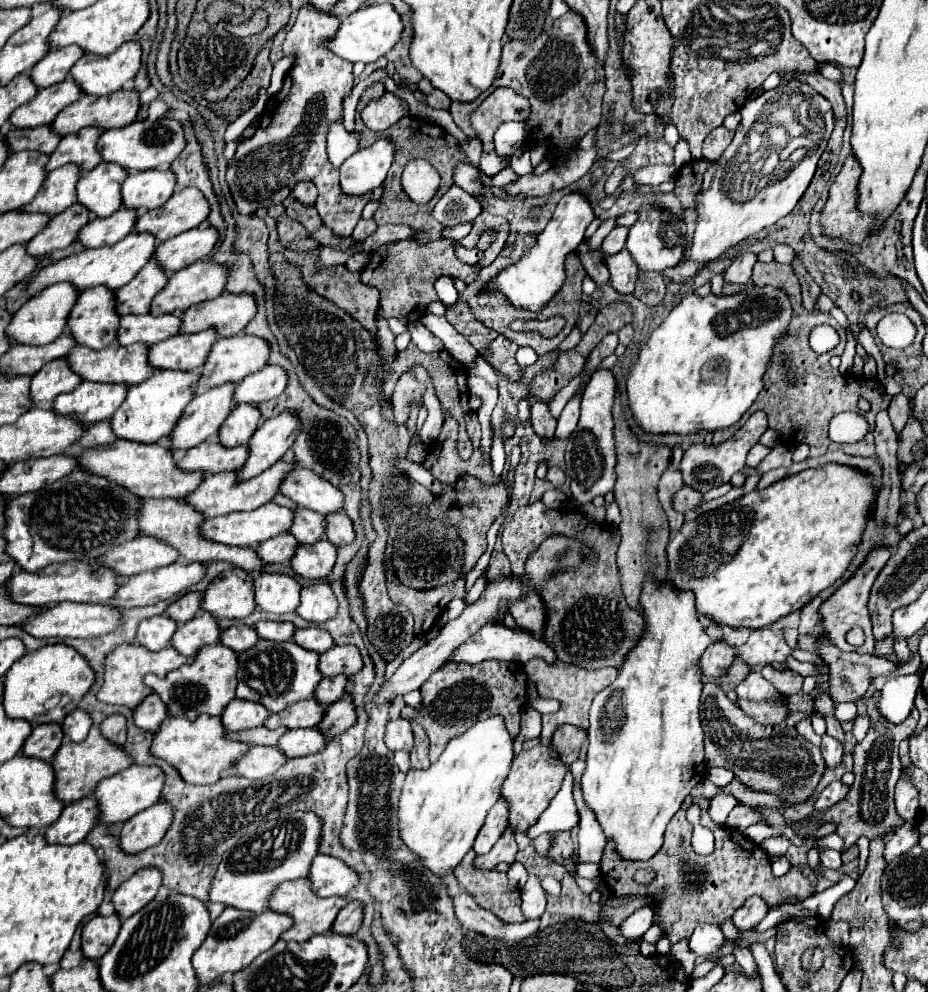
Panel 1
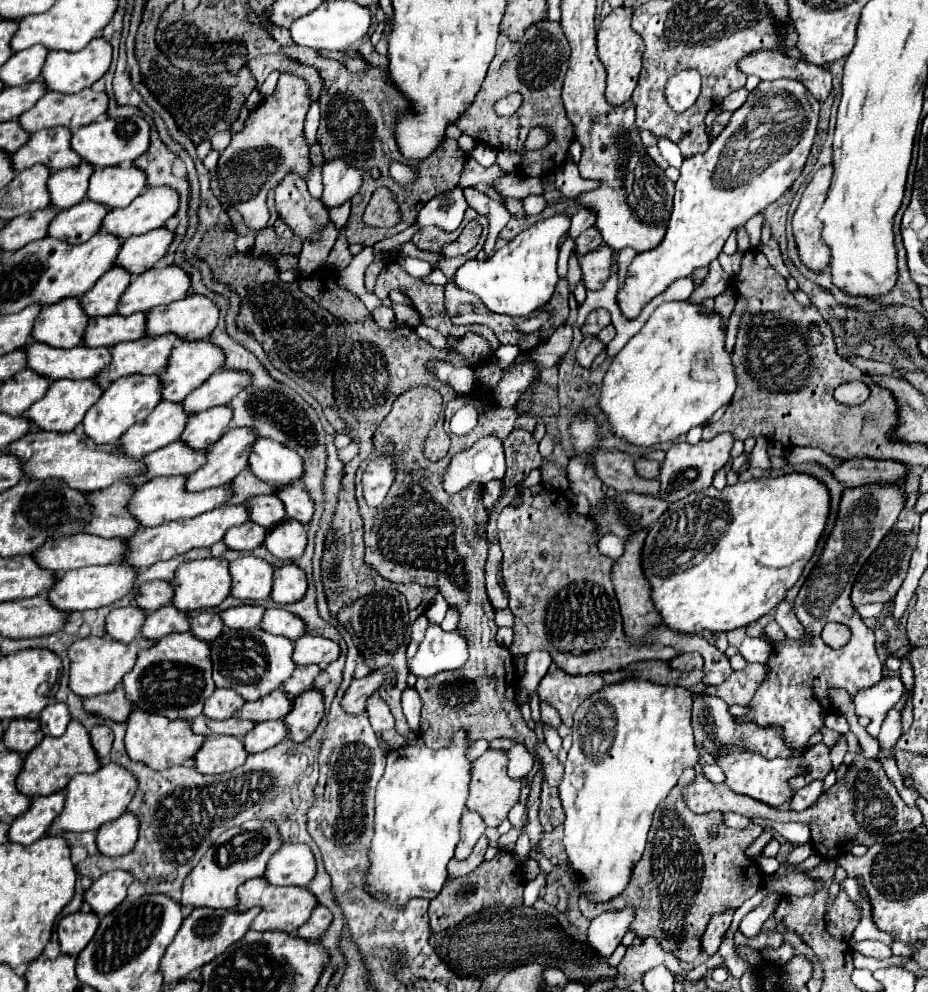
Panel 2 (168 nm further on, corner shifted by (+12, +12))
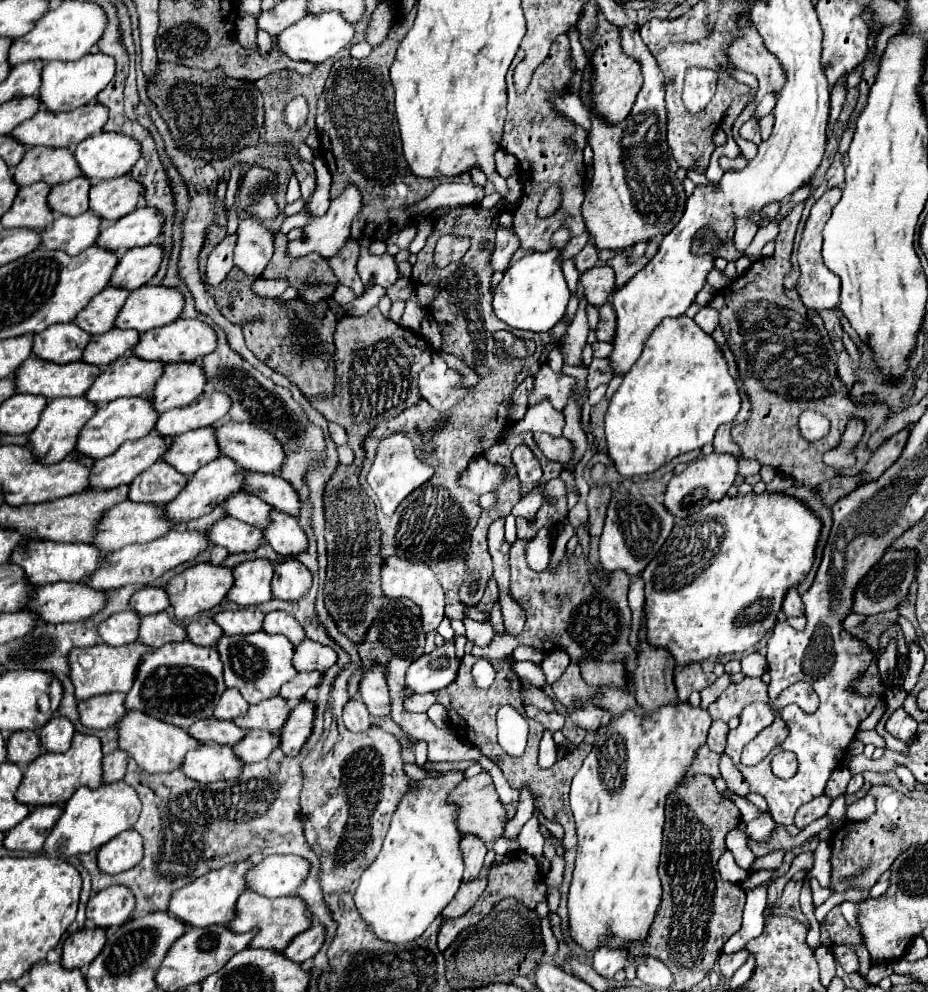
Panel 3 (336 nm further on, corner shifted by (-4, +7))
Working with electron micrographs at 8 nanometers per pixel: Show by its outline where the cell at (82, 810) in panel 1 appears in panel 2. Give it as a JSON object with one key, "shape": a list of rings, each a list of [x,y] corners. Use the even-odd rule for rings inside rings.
{"shape":[[[56,792],[44,798],[32,798],[30,808],[10,824],[8,840],[26,846],[42,838],[52,820],[62,812],[64,798],[64,792]]]}

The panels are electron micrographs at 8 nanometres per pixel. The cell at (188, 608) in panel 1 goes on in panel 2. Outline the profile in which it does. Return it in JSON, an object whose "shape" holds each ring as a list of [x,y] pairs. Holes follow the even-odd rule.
{"shape":[[[144,582],[138,588],[136,594],[136,604],[138,608],[142,608],[144,612],[154,612],[160,606],[166,606],[172,602],[172,586],[170,582]]]}

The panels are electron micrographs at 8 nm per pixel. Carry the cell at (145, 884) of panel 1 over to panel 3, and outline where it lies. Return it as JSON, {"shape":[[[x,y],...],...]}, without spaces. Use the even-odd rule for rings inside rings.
{"shape":[[[112,885],[88,901],[86,917],[98,927],[118,927],[130,919],[136,899],[126,885]]]}

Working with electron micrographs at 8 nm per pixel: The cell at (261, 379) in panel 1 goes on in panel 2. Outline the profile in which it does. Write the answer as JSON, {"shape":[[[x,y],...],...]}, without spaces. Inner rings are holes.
{"shape":[[[220,370],[212,374],[200,388],[190,392],[182,400],[182,408],[186,414],[202,412],[214,406],[224,406],[240,392],[240,388],[246,388],[250,384],[250,376],[246,372],[238,370]]]}

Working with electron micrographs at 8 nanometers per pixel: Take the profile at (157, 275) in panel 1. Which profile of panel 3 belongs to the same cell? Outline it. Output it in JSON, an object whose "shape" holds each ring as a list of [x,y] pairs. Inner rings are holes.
{"shape":[[[108,285],[106,289],[100,291],[100,295],[96,295],[96,299],[92,303],[88,303],[78,317],[74,319],[84,331],[98,335],[98,333],[106,333],[108,329],[114,327],[116,317],[120,313],[120,309],[124,307],[124,301],[128,299],[130,291],[122,289],[122,287],[112,287]]]}

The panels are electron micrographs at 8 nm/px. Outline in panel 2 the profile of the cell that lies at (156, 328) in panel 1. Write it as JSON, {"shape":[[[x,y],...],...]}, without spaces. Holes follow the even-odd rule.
{"shape":[[[142,312],[132,316],[112,314],[106,318],[92,318],[86,326],[82,342],[98,348],[98,346],[114,346],[126,340],[138,340],[140,336],[144,336]]]}

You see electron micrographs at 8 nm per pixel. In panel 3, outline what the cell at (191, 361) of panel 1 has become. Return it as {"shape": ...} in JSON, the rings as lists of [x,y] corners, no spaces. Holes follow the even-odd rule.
{"shape":[[[130,353],[102,367],[98,381],[88,389],[86,397],[98,405],[118,397],[148,397],[160,373],[164,373],[162,361],[144,361]]]}

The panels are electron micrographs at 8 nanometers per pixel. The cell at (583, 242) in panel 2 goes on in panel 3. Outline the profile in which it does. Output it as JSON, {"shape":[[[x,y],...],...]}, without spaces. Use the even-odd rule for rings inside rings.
{"shape":[[[588,241],[586,247],[576,255],[576,267],[578,267],[580,273],[584,273],[584,271],[596,267],[598,263],[600,263],[600,259],[598,259],[598,249],[596,249],[596,245],[594,245],[592,241]]]}

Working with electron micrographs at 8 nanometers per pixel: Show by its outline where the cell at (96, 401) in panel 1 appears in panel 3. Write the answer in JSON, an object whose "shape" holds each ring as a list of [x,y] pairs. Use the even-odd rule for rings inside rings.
{"shape":[[[60,397],[60,399],[52,399],[46,405],[46,409],[42,411],[40,423],[30,433],[30,447],[32,447],[32,451],[36,451],[36,455],[44,463],[56,463],[56,461],[64,459],[68,453],[74,451],[76,439],[80,435],[80,429],[96,413],[96,409],[98,407],[92,401],[88,401],[86,397]]]}

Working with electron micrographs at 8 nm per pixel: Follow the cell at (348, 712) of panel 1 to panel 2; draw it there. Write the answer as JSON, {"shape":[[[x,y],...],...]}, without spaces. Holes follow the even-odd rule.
{"shape":[[[318,690],[302,692],[292,700],[292,712],[284,716],[284,724],[288,728],[288,738],[292,742],[306,740],[318,726],[322,714],[324,714],[324,702],[322,694]]]}

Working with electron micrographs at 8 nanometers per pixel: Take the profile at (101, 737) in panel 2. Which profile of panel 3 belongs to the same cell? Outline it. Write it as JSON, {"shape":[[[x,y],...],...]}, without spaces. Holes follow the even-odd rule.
{"shape":[[[114,749],[112,753],[108,753],[102,761],[102,769],[104,769],[104,783],[112,783],[112,781],[120,781],[126,773],[126,761],[128,761],[128,753]]]}

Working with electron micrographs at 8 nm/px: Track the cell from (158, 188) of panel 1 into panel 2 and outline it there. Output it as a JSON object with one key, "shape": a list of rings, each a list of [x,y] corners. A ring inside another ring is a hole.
{"shape":[[[134,166],[96,168],[88,182],[88,200],[104,204],[106,208],[124,208],[144,190],[146,176]]]}

